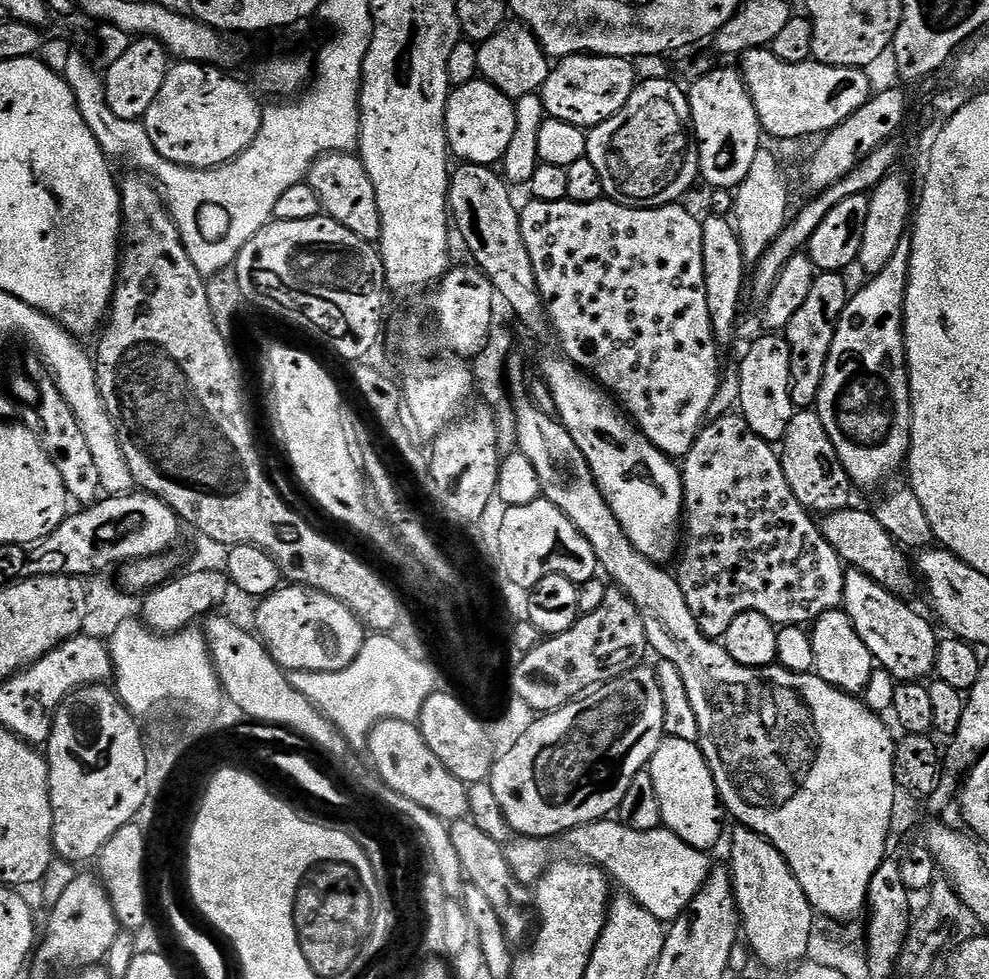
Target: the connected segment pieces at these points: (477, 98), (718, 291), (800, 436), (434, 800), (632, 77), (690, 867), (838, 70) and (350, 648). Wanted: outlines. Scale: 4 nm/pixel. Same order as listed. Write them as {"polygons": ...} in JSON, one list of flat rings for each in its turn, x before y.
{"polygons":[[[477,78,468,84,463,84,461,88,452,88,449,91,446,106,446,134,451,155,455,159,457,156,457,161,489,166,503,161,506,146,510,146,510,138,514,138,515,125,515,103,487,80]],[[715,214,703,221,702,266,706,286,706,307,710,310,710,322,716,335,716,343,727,346,736,328,736,311,740,308,740,291,746,288,746,263,740,239,731,219]],[[793,411,792,421,786,430,779,453,780,465,786,474,786,482,790,482,790,490,794,490,794,498,798,498,798,502,802,502,802,506,809,512,837,512,853,503,852,480,846,474,834,450,834,442,830,442,830,434,826,434,826,426,822,426,822,418,818,418,816,411]],[[383,720,374,726,368,736,367,755,372,755,374,772,392,791,410,798,423,809,445,822,462,820,468,816,468,785,464,784,426,746,419,727,411,720]],[[566,56,549,71,542,89,544,111,551,119,591,130,606,122,630,98,638,83,633,61,623,56]],[[605,818,572,829,566,840,577,857,595,864,615,883,617,880,627,895,634,897,661,922,677,920,708,880,709,853,682,842,682,838,663,826,643,832,630,830,630,826,620,823,619,819]],[[768,46,743,53,743,60,744,85,754,102,763,135,773,136,776,142,799,141,800,136,827,134,850,118,850,114,866,106,868,99,874,95,872,80,863,68,830,66,815,58,801,64,782,62]],[[281,586,259,601,256,628,269,654,288,672,340,672,362,650,366,628,342,601,313,588]]]}

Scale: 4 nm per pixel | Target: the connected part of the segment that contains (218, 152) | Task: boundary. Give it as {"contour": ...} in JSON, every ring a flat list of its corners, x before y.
{"contour":[[176,62,171,65,162,82,162,90,158,90,158,98,150,102,150,110,142,117,146,134,150,134,150,142,154,142,154,150,175,164,187,168,217,168,220,164,228,164,238,158,254,142,260,129,262,104,252,97,253,89,239,84,227,71,207,64]]}

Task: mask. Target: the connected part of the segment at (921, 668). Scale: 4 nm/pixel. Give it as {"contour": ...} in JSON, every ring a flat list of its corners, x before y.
{"contour":[[848,568,844,573,844,602,842,611,850,618,858,638,866,642,873,661,892,675,896,682,920,682,932,676,936,667,938,635,932,629,933,621,919,616,907,599,895,596,878,586,874,578,862,570]]}

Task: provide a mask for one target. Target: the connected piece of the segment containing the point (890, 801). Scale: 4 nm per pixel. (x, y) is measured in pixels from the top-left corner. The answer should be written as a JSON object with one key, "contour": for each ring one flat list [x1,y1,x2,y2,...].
{"contour":[[531,399,518,401,517,404,514,404,514,408,516,448,522,454,526,454,526,458,530,458,535,472,538,473,538,482,540,483,543,499,549,500,554,506,558,506,562,510,562,514,566,514,566,518,570,518,570,522,574,522,574,526,580,531,582,538,586,538,586,542,590,542,590,546,596,555,596,563,602,569,602,572,605,572,603,575,615,587,621,588,634,602,634,606,638,606,638,614,642,614,642,622,646,626,646,638,648,639,649,649,653,653,657,652,657,657,660,660,669,660,674,662,674,666,678,666,678,674,682,674,682,682,686,682,686,694,690,694,690,702,694,706,694,715,698,718,698,734,700,735,698,743,703,756,711,768,711,773,714,774,716,789,720,795,720,803,723,804,725,813,731,819,733,816,737,825,749,828,758,835,764,836,777,848,782,858,789,864,789,869,793,872,794,878,802,886,802,891,806,894,806,898,809,899,809,902,811,902,815,911,821,917,824,915,829,916,832,920,852,920,859,912,861,915,868,903,868,887,878,870,878,866,883,864,886,859,884,851,888,848,888,838,890,839,893,835,891,815,897,800,898,791,896,776,893,774,893,756,896,753,895,735,892,736,889,728,880,721,883,719,877,713,872,712,863,699,857,698,851,692,843,692,834,686,830,686,821,676,806,672,791,672,779,666,751,668,750,666,742,666,738,662,734,662,734,658,730,658,730,654,724,649,723,643,717,642,711,636,705,636,700,631,694,614,690,614,690,606,686,606,686,598,682,594,682,586,676,580,675,575,671,571,668,573,669,569,667,567,653,563,652,560,648,560,642,554,638,554,638,550,634,550,634,546,630,542,630,538,626,538,626,532,622,530,618,518,614,518,614,510,610,510,610,506,606,502,606,498,602,494,594,474,590,470,586,458,582,454,582,450,578,450,574,438,570,438,570,434,565,430,559,419,555,415,535,407]]}

